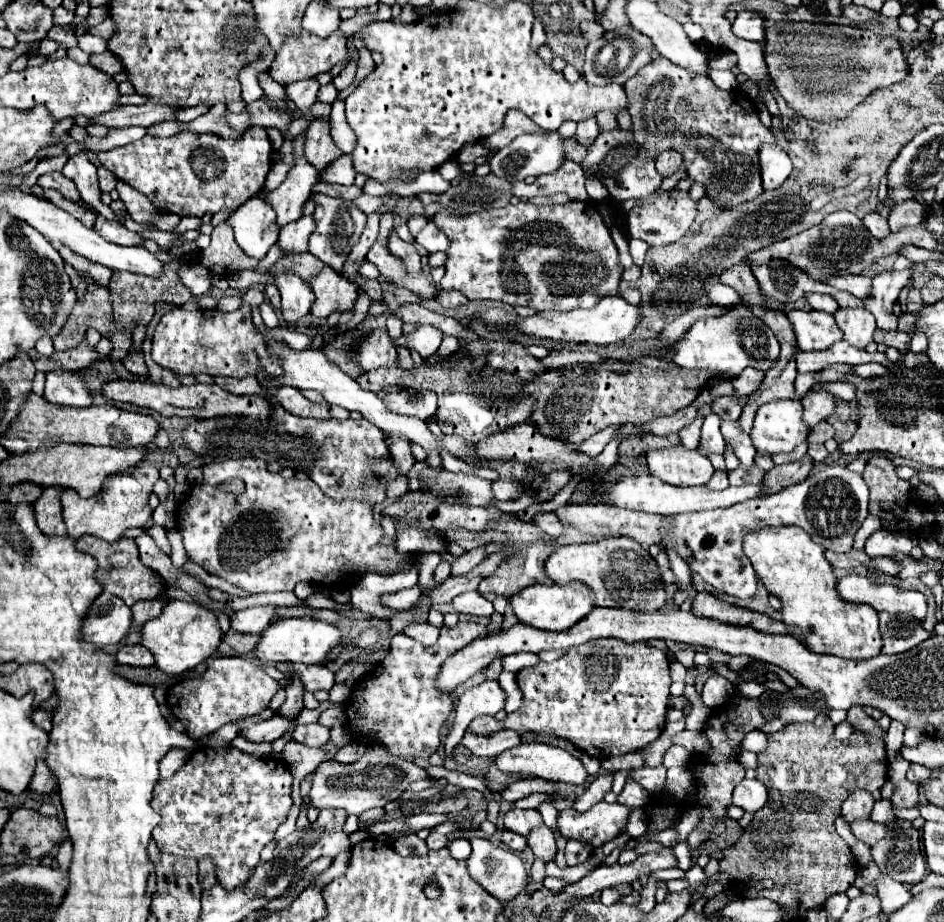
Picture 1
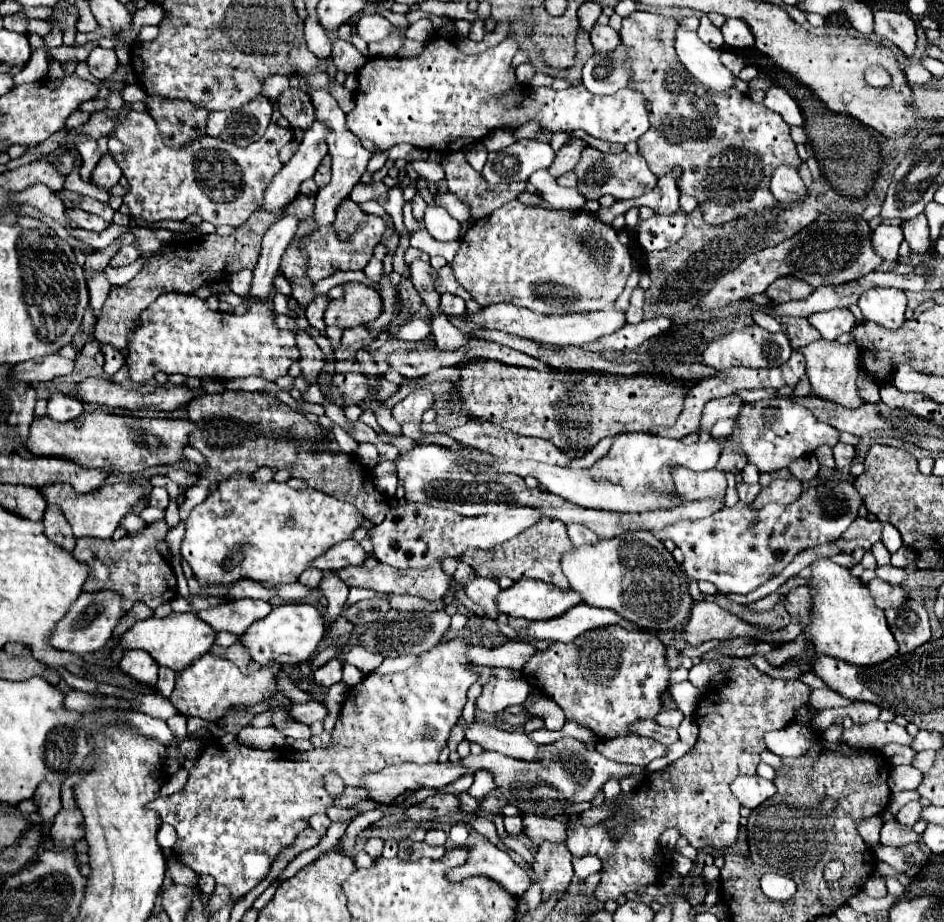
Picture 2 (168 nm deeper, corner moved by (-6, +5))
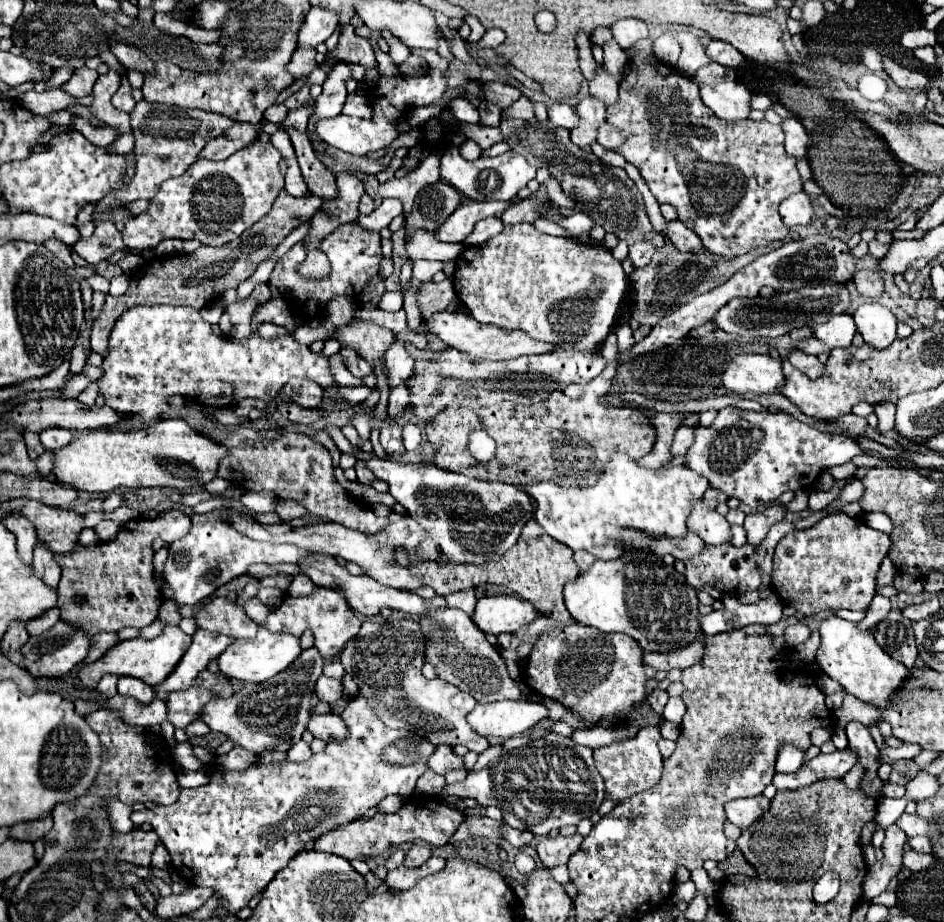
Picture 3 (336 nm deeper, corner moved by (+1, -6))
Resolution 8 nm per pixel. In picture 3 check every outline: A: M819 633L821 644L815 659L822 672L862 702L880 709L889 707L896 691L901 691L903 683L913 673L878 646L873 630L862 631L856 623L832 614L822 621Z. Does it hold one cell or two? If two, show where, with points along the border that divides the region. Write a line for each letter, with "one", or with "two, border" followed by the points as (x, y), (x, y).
A: one

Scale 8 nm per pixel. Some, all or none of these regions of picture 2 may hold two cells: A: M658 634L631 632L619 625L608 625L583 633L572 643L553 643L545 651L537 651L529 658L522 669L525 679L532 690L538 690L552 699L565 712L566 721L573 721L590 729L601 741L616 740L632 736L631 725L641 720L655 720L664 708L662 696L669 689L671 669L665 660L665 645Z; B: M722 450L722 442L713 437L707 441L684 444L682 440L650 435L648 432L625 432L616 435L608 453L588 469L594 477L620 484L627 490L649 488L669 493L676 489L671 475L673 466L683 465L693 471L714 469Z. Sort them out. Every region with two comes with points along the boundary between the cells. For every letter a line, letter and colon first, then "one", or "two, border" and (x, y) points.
A: one
B: one

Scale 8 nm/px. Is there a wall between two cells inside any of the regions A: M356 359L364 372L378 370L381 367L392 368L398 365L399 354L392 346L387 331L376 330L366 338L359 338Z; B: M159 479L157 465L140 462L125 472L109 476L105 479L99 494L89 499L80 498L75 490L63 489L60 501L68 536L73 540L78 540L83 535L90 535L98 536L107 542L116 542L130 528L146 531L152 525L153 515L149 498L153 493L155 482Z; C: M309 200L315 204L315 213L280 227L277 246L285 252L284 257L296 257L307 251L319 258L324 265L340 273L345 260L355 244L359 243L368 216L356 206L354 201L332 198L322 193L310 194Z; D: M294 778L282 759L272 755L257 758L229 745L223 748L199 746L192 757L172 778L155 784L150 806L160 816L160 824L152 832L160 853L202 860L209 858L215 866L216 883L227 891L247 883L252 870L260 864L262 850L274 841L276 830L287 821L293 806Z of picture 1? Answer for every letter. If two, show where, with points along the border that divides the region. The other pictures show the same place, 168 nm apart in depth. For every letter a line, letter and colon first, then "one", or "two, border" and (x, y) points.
A: one
B: one
C: two, border (312, 214), (315, 220), (315, 229), (308, 238), (308, 250)
D: one

